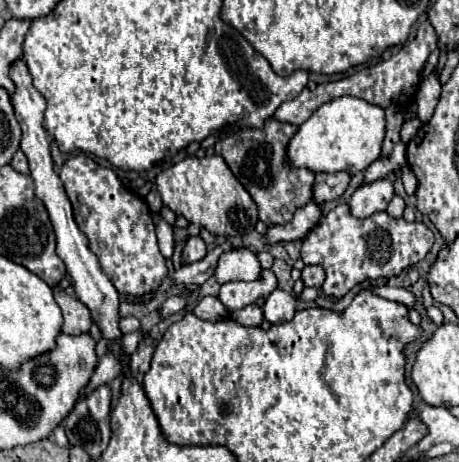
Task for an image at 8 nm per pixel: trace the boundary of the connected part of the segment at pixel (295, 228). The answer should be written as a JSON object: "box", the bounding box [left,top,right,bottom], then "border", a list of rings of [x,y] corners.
{"box":[266,203,320,243],"border":[[[308,203],[304,205],[300,211],[296,211],[294,219],[286,225],[272,225],[268,227],[266,239],[268,243],[278,243],[278,241],[296,241],[296,239],[304,239],[306,233],[312,229],[312,225],[320,219],[320,207],[316,207],[316,203]]]}

